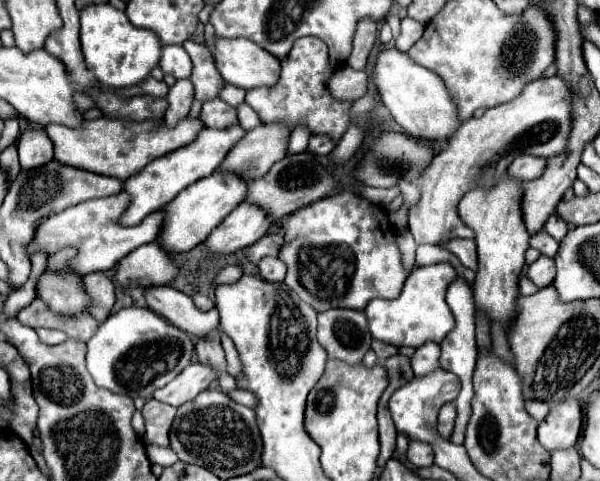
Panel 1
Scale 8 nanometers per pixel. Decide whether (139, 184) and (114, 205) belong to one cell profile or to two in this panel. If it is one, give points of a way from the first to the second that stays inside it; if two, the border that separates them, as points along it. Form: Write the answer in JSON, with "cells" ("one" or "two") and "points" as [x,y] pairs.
{"cells":"two","points":[[122,191],[130,196],[130,202],[123,215],[118,219],[120,225],[136,226],[149,214],[162,210]]}

